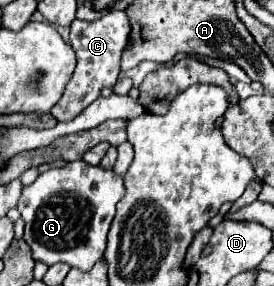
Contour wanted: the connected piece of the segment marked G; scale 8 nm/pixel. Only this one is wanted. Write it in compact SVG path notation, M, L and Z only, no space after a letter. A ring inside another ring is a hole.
M84 160L42 172L34 184L22 190L22 198L16 206L26 222L24 240L32 248L34 260L48 266L66 262L78 270L90 270L104 258L108 228L122 196L122 176L114 176L112 170L102 170L100 166L90 166Z

